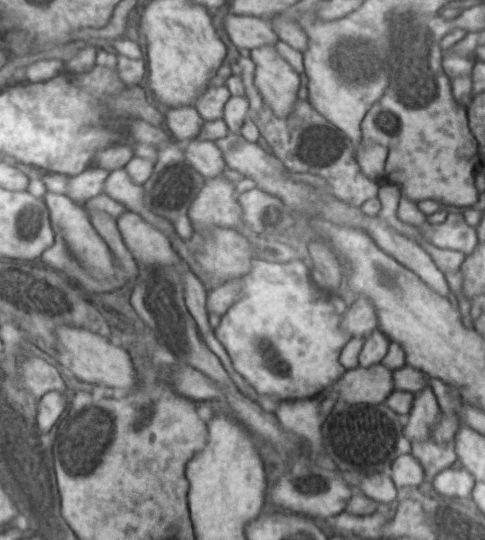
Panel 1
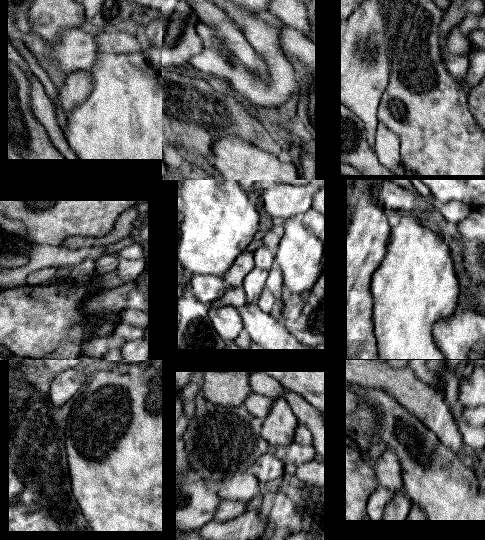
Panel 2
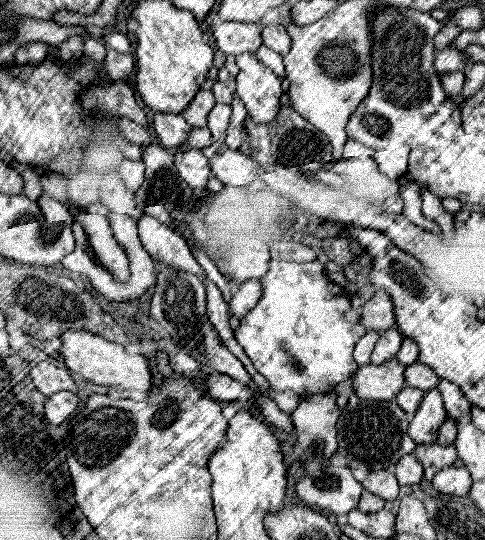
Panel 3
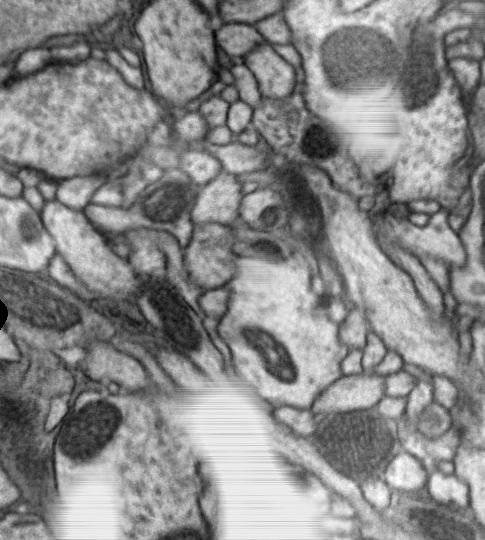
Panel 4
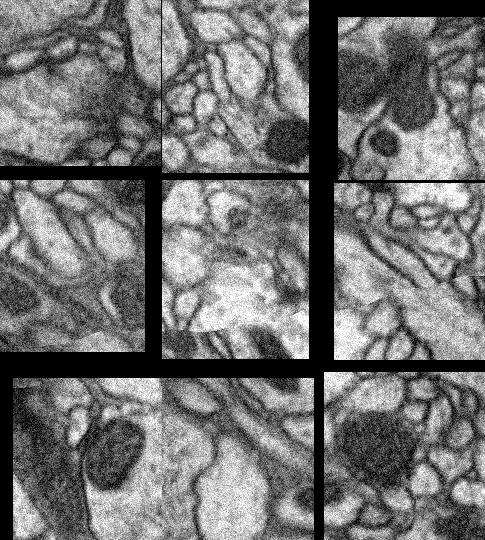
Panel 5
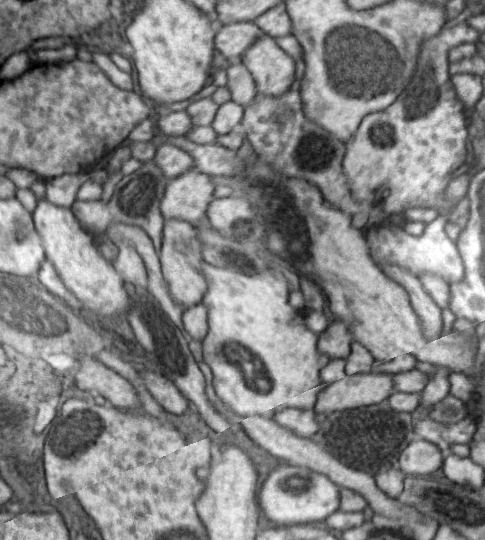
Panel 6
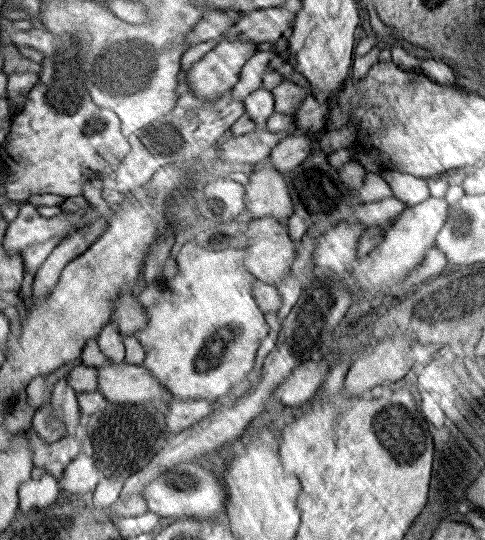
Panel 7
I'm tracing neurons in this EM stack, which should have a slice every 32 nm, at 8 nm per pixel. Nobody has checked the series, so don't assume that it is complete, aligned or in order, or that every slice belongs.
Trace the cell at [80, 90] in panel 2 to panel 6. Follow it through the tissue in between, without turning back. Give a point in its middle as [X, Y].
[194, 322]

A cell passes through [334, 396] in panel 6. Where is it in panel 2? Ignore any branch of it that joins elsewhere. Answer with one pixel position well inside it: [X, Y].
[231, 388]

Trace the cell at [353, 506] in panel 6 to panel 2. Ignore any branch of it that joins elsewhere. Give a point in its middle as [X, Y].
[228, 510]

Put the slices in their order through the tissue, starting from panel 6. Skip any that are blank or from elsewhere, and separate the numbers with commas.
6, 4, 7, 5, 1, 3, 2

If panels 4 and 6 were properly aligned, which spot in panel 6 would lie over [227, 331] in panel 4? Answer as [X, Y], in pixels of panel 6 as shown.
[210, 352]

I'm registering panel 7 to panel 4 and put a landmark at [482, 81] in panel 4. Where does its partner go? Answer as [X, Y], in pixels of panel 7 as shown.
[3, 94]

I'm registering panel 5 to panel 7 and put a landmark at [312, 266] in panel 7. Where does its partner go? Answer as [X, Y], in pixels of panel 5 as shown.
[135, 262]

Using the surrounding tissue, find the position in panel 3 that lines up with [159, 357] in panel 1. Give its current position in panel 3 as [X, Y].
[181, 364]

